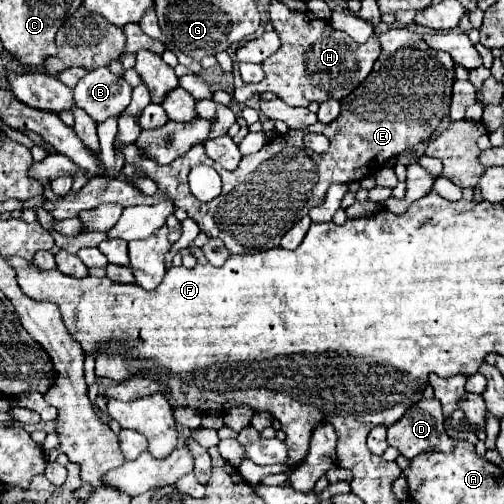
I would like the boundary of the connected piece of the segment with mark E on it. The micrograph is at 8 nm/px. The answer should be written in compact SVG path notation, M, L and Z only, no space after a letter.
M389 28L379 32L377 40L381 44L381 56L371 74L341 100L341 114L333 122L317 122L311 128L311 132L321 132L331 142L329 150L323 154L303 146L303 136L307 134L305 128L279 134L259 152L243 156L235 172L211 164L223 180L221 194L211 202L197 200L189 192L187 182L187 174L193 166L209 164L203 144L195 144L187 154L179 156L179 160L161 166L143 156L133 142L119 148L125 164L139 164L139 170L159 186L159 192L167 194L175 206L183 208L209 238L221 238L231 254L255 254L275 248L283 238L281 234L285 234L299 218L307 216L313 206L323 204L331 184L351 184L373 176L389 162L389 158L429 140L449 112L451 86L455 82L455 64L451 56L429 48L421 34L407 28Z

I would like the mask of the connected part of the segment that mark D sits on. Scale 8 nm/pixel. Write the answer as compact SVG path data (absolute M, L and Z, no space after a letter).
M419 400L401 420L387 428L387 442L405 458L413 458L425 450L451 452L453 440L447 436L443 422L445 416L439 400Z

